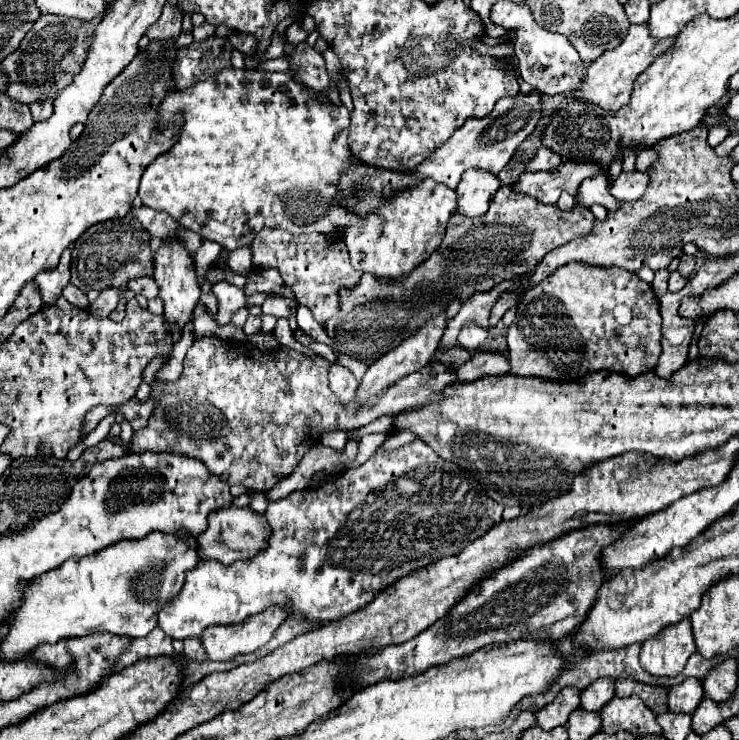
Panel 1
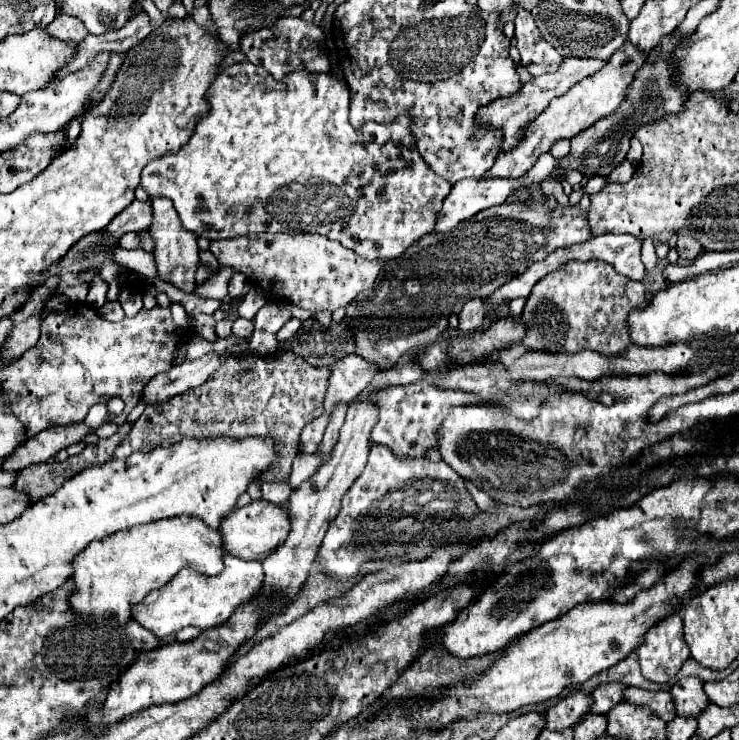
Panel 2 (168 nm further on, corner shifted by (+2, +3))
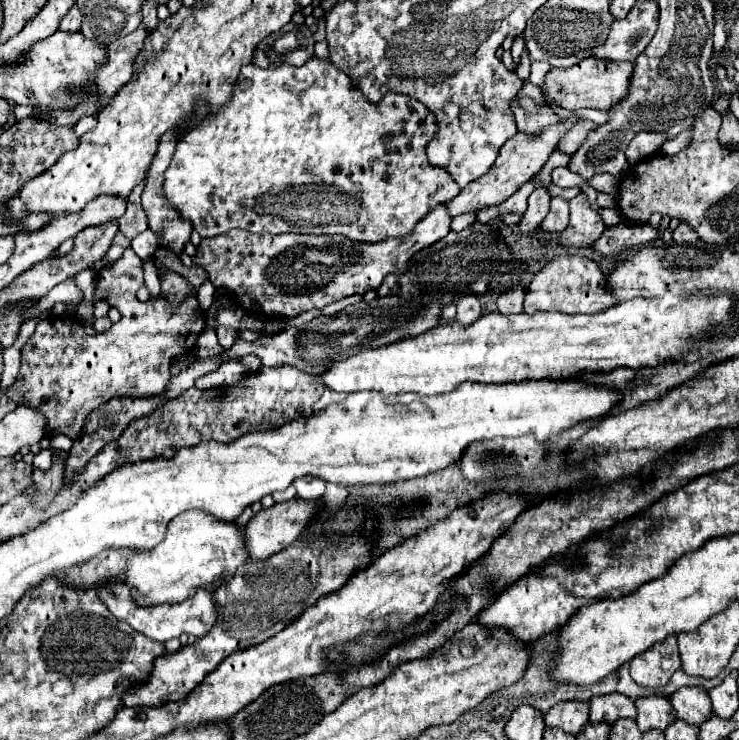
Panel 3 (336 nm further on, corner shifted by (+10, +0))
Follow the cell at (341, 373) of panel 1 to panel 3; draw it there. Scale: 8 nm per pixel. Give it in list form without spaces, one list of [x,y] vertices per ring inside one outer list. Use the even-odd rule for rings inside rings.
[[[316,475],[298,477],[292,485],[296,487],[296,491],[302,499],[316,499],[316,497],[322,497],[322,493],[326,491],[326,481]]]

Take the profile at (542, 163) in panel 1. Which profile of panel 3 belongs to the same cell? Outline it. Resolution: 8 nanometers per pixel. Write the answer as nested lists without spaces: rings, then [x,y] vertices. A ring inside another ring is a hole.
[[[592,121],[578,123],[572,131],[568,131],[568,135],[566,135],[566,137],[564,137],[564,141],[558,145],[558,149],[560,149],[562,153],[572,155],[572,153],[578,149],[578,145],[582,145],[582,141],[584,141],[586,133],[588,133],[592,127],[594,127],[594,123],[592,123]]]

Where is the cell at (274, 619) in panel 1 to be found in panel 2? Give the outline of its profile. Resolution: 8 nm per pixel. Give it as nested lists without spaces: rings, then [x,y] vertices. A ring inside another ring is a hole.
[[[376,392],[364,396],[360,402],[350,402],[346,422],[340,430],[340,440],[334,446],[332,458],[328,464],[322,464],[316,474],[312,474],[306,482],[292,492],[288,510],[292,514],[292,530],[282,546],[278,546],[262,564],[264,564],[264,594],[282,594],[286,602],[290,602],[308,578],[308,570],[316,558],[316,552],[326,536],[330,522],[338,516],[342,508],[342,498],[354,484],[354,480],[362,474],[368,460],[368,436],[372,426],[376,424],[376,406],[372,406],[372,398]]]

